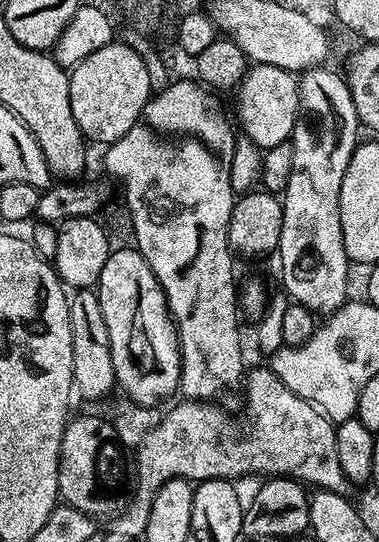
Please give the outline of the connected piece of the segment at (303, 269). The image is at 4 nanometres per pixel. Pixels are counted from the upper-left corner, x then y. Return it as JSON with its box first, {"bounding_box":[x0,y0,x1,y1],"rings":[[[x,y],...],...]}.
{"bounding_box":[275,64,359,316],"rings":[[[322,64],[306,70],[297,84],[299,108],[291,135],[291,172],[283,191],[282,235],[275,251],[281,257],[281,282],[289,298],[317,316],[334,314],[350,297],[351,263],[343,248],[339,188],[343,188],[343,172],[359,141],[357,109],[348,81],[329,68]]]}

